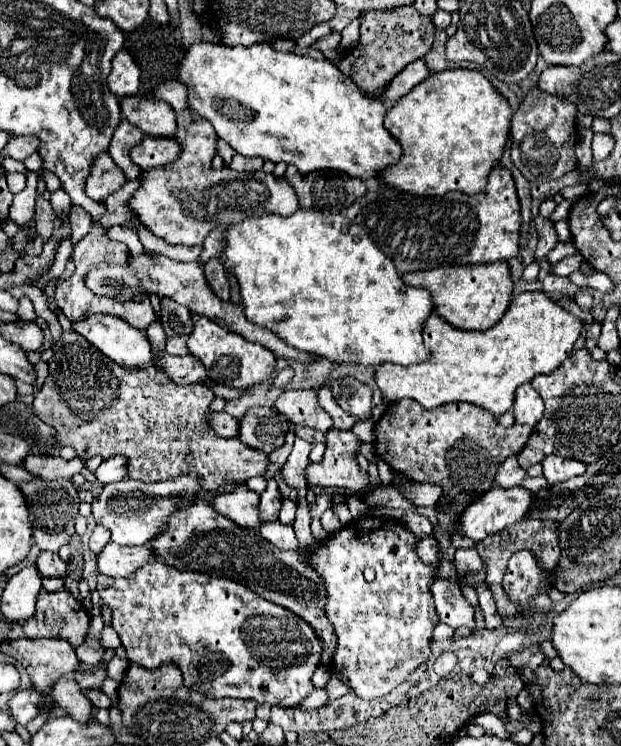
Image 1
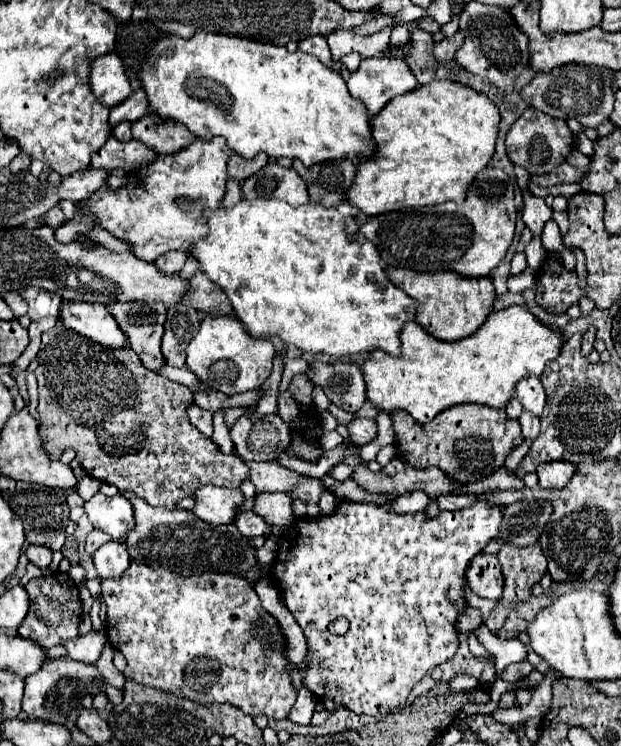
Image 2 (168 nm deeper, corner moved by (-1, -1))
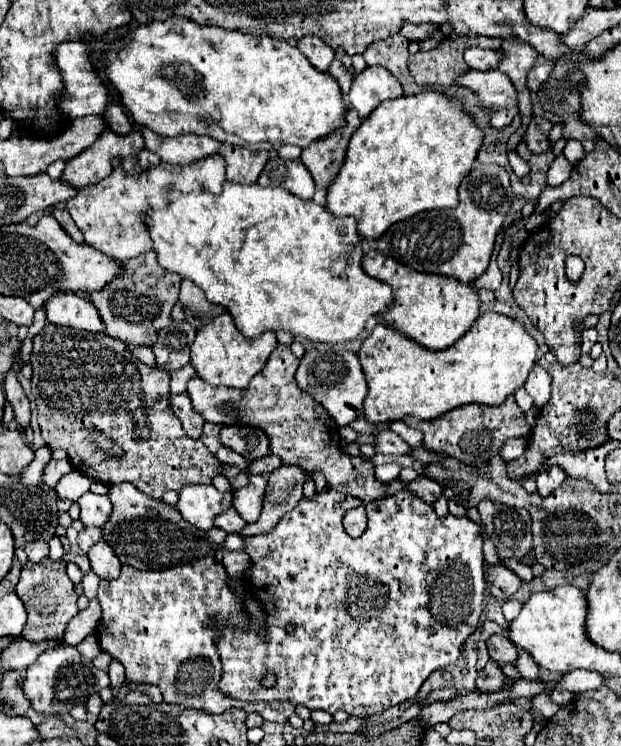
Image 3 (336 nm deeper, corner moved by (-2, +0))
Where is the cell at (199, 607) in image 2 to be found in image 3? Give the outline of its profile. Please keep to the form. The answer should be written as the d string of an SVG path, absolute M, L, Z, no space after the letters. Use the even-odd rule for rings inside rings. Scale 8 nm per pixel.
M208 556L194 560L192 564L182 564L168 570L150 570L150 572L136 570L124 564L116 580L100 582L98 598L102 602L102 622L98 626L98 642L106 652L112 654L112 658L124 664L128 682L156 684L162 690L164 702L204 710L208 714L222 714L228 708L242 708L246 712L258 712L264 720L270 722L288 722L290 714L294 714L294 706L290 702L242 702L236 698L226 698L222 690L218 690L218 682L222 678L222 662L218 658L218 646L214 646L218 630L208 626L208 620L218 618L218 622L234 622L238 630L246 630L246 622L250 622L242 598L228 584L228 574L222 562L212 562L212 558Z

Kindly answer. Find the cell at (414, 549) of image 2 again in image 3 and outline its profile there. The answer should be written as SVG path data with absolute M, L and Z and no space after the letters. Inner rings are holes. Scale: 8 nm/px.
M336 490L316 492L312 500L302 498L298 502L298 506L278 522L276 528L272 528L266 534L246 538L246 554L252 560L252 570L250 570L248 580L252 584L256 598L260 600L260 604L266 612L266 632L260 630L260 624L256 620L252 620L248 632L238 632L238 630L232 630L232 626L220 626L218 622L210 622L210 626L220 630L220 636L216 642L220 658L222 658L222 666L224 666L220 690L224 694L228 694L232 698L240 698L240 700L288 700L292 704L304 704L310 710L320 708L330 714L334 714L336 710L344 710L350 716L360 716L360 718L366 718L372 714L382 714L386 708L392 708L392 706L398 706L406 700L412 700L416 696L416 692L420 690L422 682L434 670L446 668L456 662L456 658L462 650L462 644L478 626L478 620L482 616L484 590L486 590L484 554L482 554L484 536L480 530L482 530L482 526L476 524L474 520L470 520L468 516L458 518L458 516L448 514L444 518L438 518L432 504L424 504L424 500L420 500L416 494L412 494L408 490L400 490L392 496L386 496L382 500L372 500L368 504L364 504L356 496L342 494ZM358 506L366 508L368 526L360 538L352 538L346 534L346 530L342 526L342 518L346 516L348 510L358 508ZM290 624L294 624L292 634L288 634ZM266 672L274 672L274 676L276 676L274 686L262 684L262 678L266 676Z

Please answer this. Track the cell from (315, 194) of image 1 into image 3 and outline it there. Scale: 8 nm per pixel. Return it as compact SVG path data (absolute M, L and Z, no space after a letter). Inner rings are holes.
M348 108L346 122L348 122L346 130L338 130L338 132L326 136L324 140L314 142L306 150L302 150L302 156L300 156L302 164L312 174L316 186L324 192L328 190L332 180L338 176L338 172L346 160L346 150L348 150L350 138L362 120L356 110Z

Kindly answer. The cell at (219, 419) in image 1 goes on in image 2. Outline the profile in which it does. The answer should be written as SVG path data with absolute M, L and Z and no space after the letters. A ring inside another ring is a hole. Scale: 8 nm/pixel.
M191 405L191 407L187 409L187 417L189 417L189 421L201 431L201 435L211 437L211 433L213 433L213 423L211 423L213 413L209 413L209 411L205 411L205 409L197 407L197 405Z

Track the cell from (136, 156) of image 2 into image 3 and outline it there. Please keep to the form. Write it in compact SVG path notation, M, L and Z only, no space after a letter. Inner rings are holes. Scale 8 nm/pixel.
M106 130L94 146L88 146L82 154L74 156L66 162L62 180L72 184L74 188L84 188L104 180L114 168L114 158L136 156L132 150L142 150L144 138L138 130L132 130L128 136L118 136L112 130Z

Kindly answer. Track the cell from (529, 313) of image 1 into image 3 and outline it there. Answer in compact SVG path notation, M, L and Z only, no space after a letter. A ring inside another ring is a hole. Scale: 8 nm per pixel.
M486 312L450 348L428 350L392 326L378 324L360 348L360 364L368 382L364 416L368 422L392 422L404 416L432 420L464 404L502 404L536 366L538 342L516 318Z

